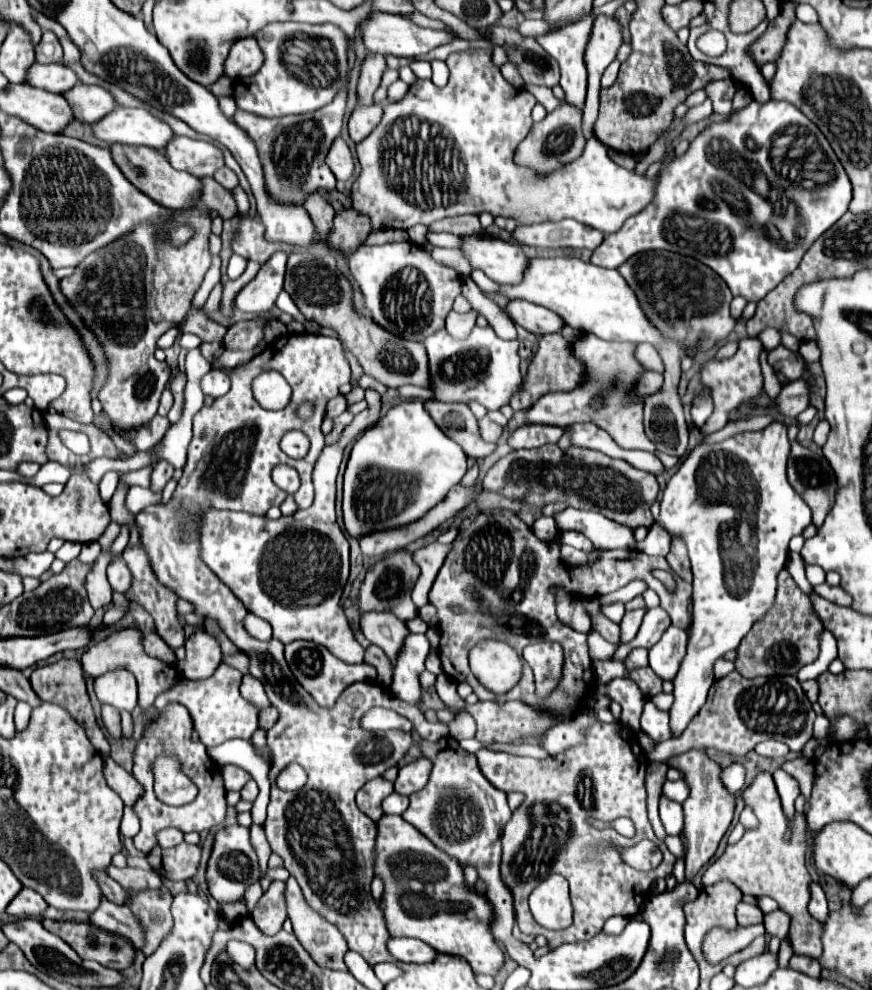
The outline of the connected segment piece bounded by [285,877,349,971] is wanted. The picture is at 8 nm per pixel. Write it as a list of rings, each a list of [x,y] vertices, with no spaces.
[[[295,877],[287,879],[285,897],[287,897],[287,913],[293,923],[293,933],[299,937],[301,945],[307,949],[307,953],[313,957],[313,961],[319,963],[321,967],[327,967],[327,969],[341,969],[341,971],[347,969],[343,963],[343,957],[349,951],[347,941],[343,939],[341,931],[333,923],[327,923],[327,919],[323,919],[317,911],[311,911],[311,907],[307,907],[307,901],[303,899],[303,893],[301,893]]]

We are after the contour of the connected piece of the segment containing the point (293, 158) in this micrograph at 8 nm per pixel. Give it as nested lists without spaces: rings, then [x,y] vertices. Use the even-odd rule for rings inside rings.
[[[347,83],[339,89],[335,99],[309,113],[299,113],[299,115],[287,115],[279,119],[267,119],[253,115],[249,111],[237,111],[233,121],[255,141],[259,149],[259,157],[263,163],[265,171],[265,183],[271,195],[275,195],[281,201],[289,203],[301,203],[305,195],[311,191],[319,189],[333,189],[335,187],[335,175],[325,163],[327,151],[335,137],[341,133],[343,125],[343,115],[345,115],[345,103],[347,103]]]

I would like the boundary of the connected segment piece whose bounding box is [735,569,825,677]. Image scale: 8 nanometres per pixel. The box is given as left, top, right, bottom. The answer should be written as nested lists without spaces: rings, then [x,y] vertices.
[[[787,569],[779,573],[777,587],[779,591],[775,595],[773,609],[753,625],[737,649],[739,655],[735,659],[735,667],[743,677],[795,675],[803,665],[815,661],[819,655],[819,635],[825,627],[813,613],[811,599],[797,587]]]

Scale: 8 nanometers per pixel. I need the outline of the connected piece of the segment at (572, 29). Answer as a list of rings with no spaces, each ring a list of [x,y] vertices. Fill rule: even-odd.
[[[587,17],[575,25],[547,31],[537,35],[535,41],[553,57],[561,67],[561,87],[565,91],[565,103],[583,109],[587,71],[583,63],[583,51],[589,41],[593,19]]]

